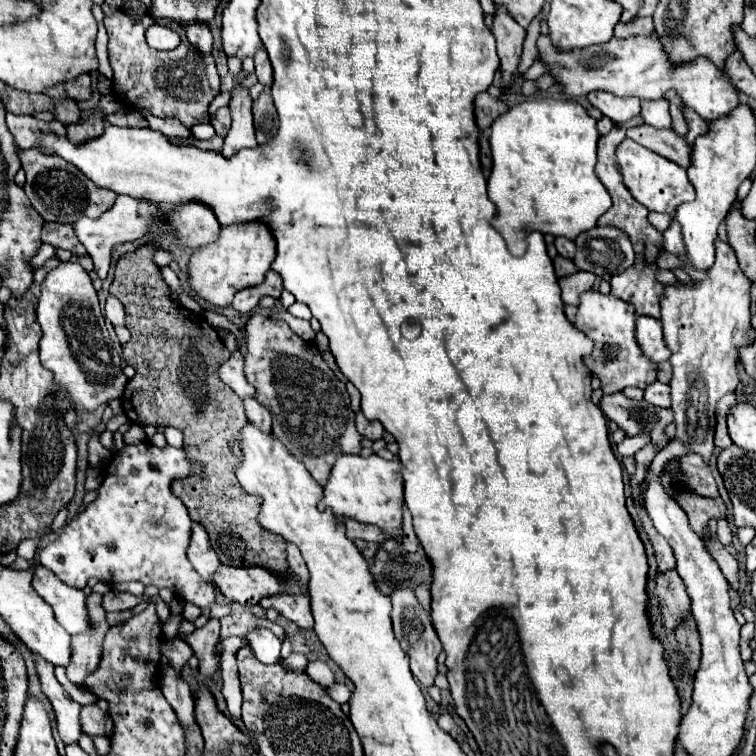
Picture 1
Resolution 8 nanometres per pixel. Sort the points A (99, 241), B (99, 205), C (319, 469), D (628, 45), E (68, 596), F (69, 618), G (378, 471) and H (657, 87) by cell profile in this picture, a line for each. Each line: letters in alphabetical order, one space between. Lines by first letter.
A
B
C
D H
E F
G

